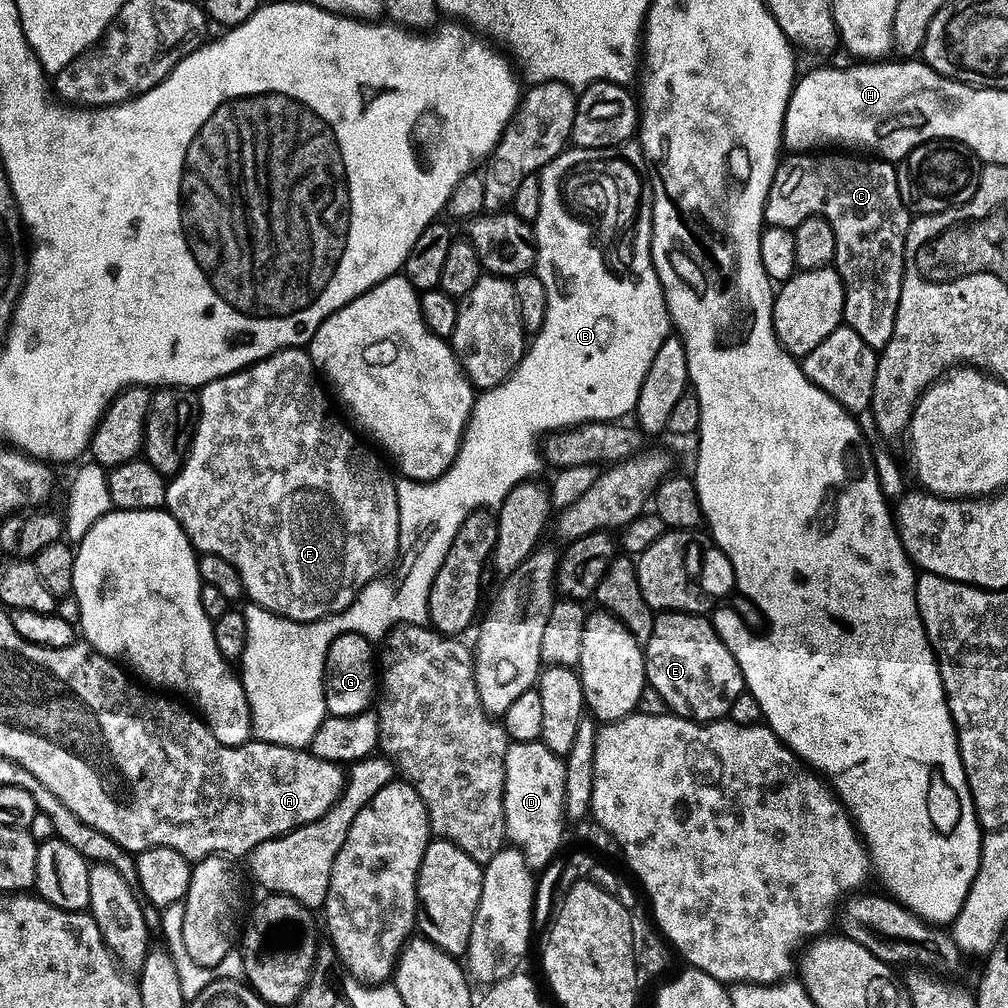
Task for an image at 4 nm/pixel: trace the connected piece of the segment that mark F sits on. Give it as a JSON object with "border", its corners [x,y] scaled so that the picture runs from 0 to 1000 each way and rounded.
{"border":[[[283,345],[281,349],[272,351],[263,357],[257,357],[257,359],[250,362],[249,365],[242,365],[239,369],[233,369],[231,373],[222,373],[219,377],[208,379],[202,385],[197,386],[197,421],[194,423],[193,432],[189,434],[189,443],[186,445],[183,462],[175,472],[167,476],[167,489],[165,490],[166,507],[170,508],[171,513],[181,522],[181,526],[188,534],[190,543],[194,545],[195,549],[216,551],[222,554],[224,558],[228,558],[236,569],[239,570],[245,594],[249,596],[249,598],[254,599],[258,603],[262,603],[265,607],[272,608],[274,611],[282,611],[286,615],[291,615],[297,619],[311,619],[316,615],[325,615],[329,611],[339,609],[356,593],[359,589],[359,585],[363,581],[367,581],[371,576],[376,575],[378,571],[382,570],[382,568],[394,559],[397,551],[397,507],[395,506],[395,490],[393,489],[394,477],[392,475],[389,476],[390,469],[388,467],[385,469],[384,466],[381,465],[382,457],[380,455],[377,457],[376,454],[329,410],[329,401],[325,398],[324,391],[321,390],[322,382],[319,380],[319,377],[319,382],[317,382],[316,376],[318,377],[318,374],[315,372],[315,366],[313,359],[310,357],[309,348],[300,345]]]}

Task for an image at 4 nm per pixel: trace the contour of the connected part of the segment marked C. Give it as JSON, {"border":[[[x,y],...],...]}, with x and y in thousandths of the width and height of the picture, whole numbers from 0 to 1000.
{"border":[[[790,153],[775,162],[761,196],[759,221],[763,225],[789,229],[804,215],[813,214],[823,220],[830,241],[827,265],[836,278],[839,290],[838,322],[847,326],[861,343],[874,349],[887,331],[897,279],[899,236],[907,216],[895,200],[890,166],[886,162],[871,157],[863,157],[865,159],[859,161],[825,154],[829,153]]]}

